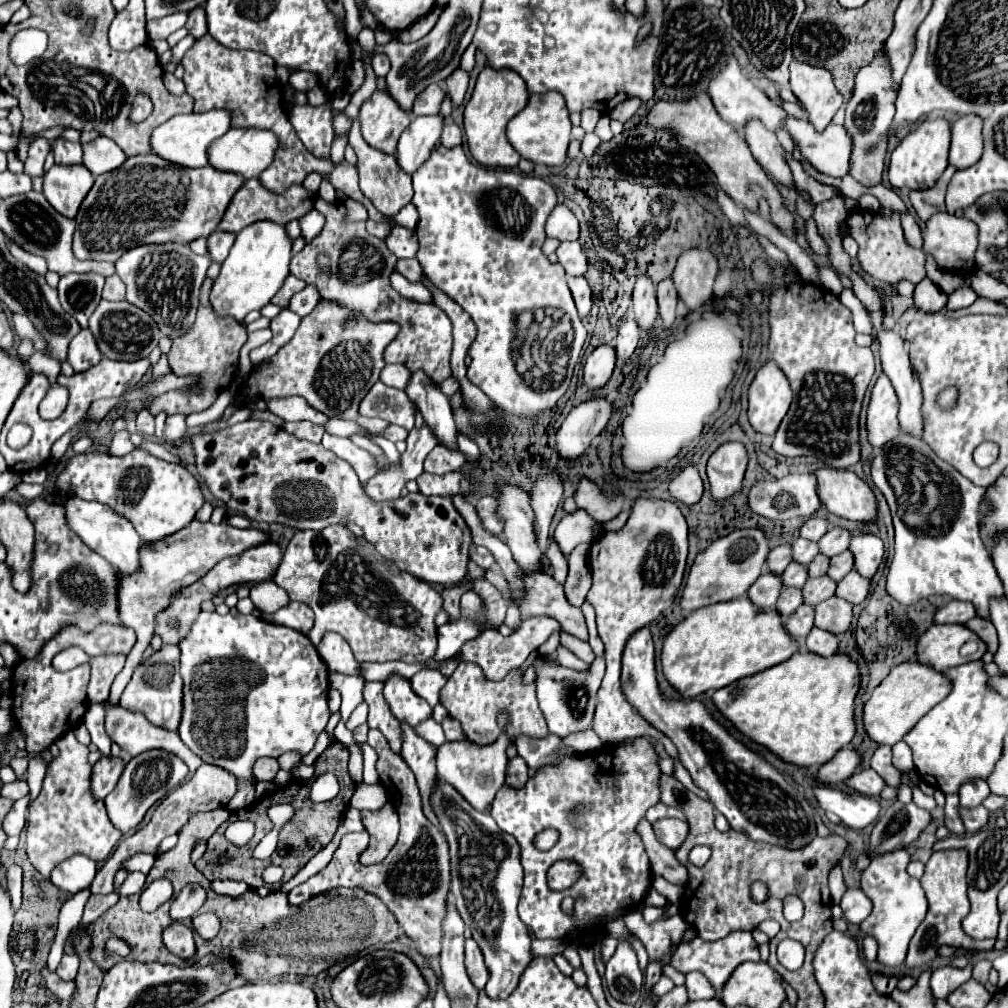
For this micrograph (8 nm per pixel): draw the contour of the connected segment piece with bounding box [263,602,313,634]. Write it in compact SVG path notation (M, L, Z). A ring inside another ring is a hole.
M291 602L289 606L281 608L275 614L263 614L263 620L283 624L283 626L299 630L303 634L309 634L311 626L313 626L313 612L309 610L309 606L303 606L301 602Z

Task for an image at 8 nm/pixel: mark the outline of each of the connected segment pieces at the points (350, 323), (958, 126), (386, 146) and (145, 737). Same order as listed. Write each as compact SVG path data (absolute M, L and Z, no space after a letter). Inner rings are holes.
M321 300L315 310L301 320L291 342L283 346L267 366L257 368L249 376L245 396L261 396L267 400L273 396L297 394L329 418L357 420L361 400L379 380L379 374L385 366L381 352L395 336L397 326L391 322L371 324L369 320L359 318L359 314L351 314L335 302Z
M977 114L959 116L951 128L951 150L949 150L949 164L957 170L973 166L983 154L983 120Z
M375 90L375 94L361 106L359 120L365 142L385 154L393 154L397 138L409 126L409 114L381 90Z
M103 702L103 708L105 708L105 730L107 730L109 738L111 738L115 744L119 744L123 750L127 750L131 756L137 756L137 754L141 754L141 752L145 752L145 750L151 750L151 748L163 748L163 750L171 750L171 752L177 754L181 760L185 760L185 764L189 766L191 772L195 772L195 770L203 764L203 760L201 760L197 754L193 754L193 752L181 742L181 738L179 738L177 732L165 730L165 728L161 728L161 726L155 726L155 724L151 724L141 712L127 710L127 708L119 706L119 704L113 706L111 702Z

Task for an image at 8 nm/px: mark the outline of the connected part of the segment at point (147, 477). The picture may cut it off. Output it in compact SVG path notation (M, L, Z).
M133 450L127 456L111 456L85 452L75 454L57 474L53 492L59 496L77 496L107 504L117 514L127 518L143 542L157 542L185 528L195 512L205 504L199 482L181 464L159 460L143 450Z

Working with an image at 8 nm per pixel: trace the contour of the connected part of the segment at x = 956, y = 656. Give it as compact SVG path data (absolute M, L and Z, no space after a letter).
M933 624L917 642L917 658L923 664L935 666L939 672L945 672L947 668L961 666L965 662L981 660L985 654L985 642L971 632L965 624Z

